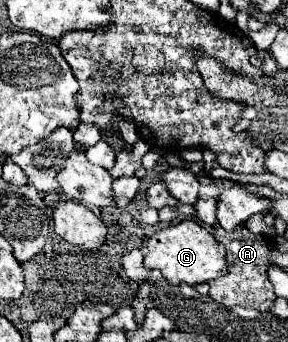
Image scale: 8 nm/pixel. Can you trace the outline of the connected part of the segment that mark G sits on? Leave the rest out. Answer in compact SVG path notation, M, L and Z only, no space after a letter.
M183 220L173 226L165 226L147 244L147 256L145 256L147 268L157 268L165 276L165 280L173 286L177 284L201 284L209 282L213 278L227 274L227 260L225 260L225 248L219 244L213 234L209 234L201 224L193 220Z

